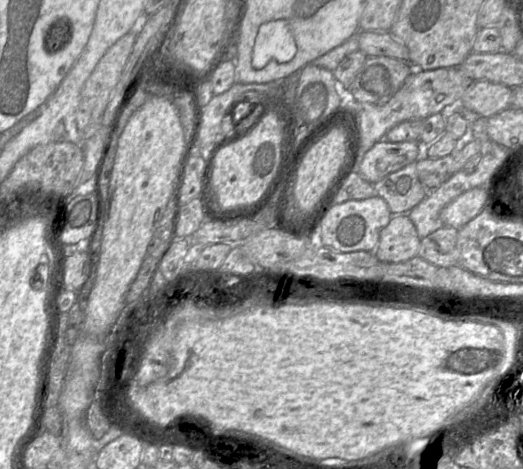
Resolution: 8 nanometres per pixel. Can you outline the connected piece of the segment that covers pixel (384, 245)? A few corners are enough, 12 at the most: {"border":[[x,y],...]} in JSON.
{"border":[[407,214],[380,231],[374,255],[399,263],[418,256],[421,239]]}

